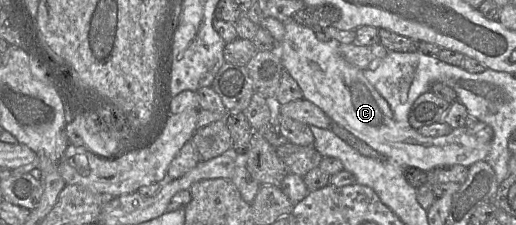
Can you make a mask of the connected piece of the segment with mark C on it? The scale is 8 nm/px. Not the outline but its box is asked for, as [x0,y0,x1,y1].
[277,18,490,172]

